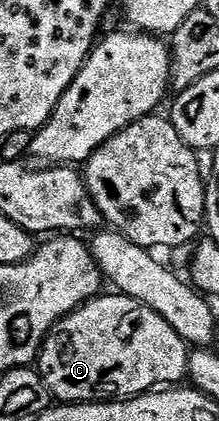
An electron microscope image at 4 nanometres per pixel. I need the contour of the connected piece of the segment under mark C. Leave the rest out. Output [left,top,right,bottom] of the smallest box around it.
[36,292,188,404]

